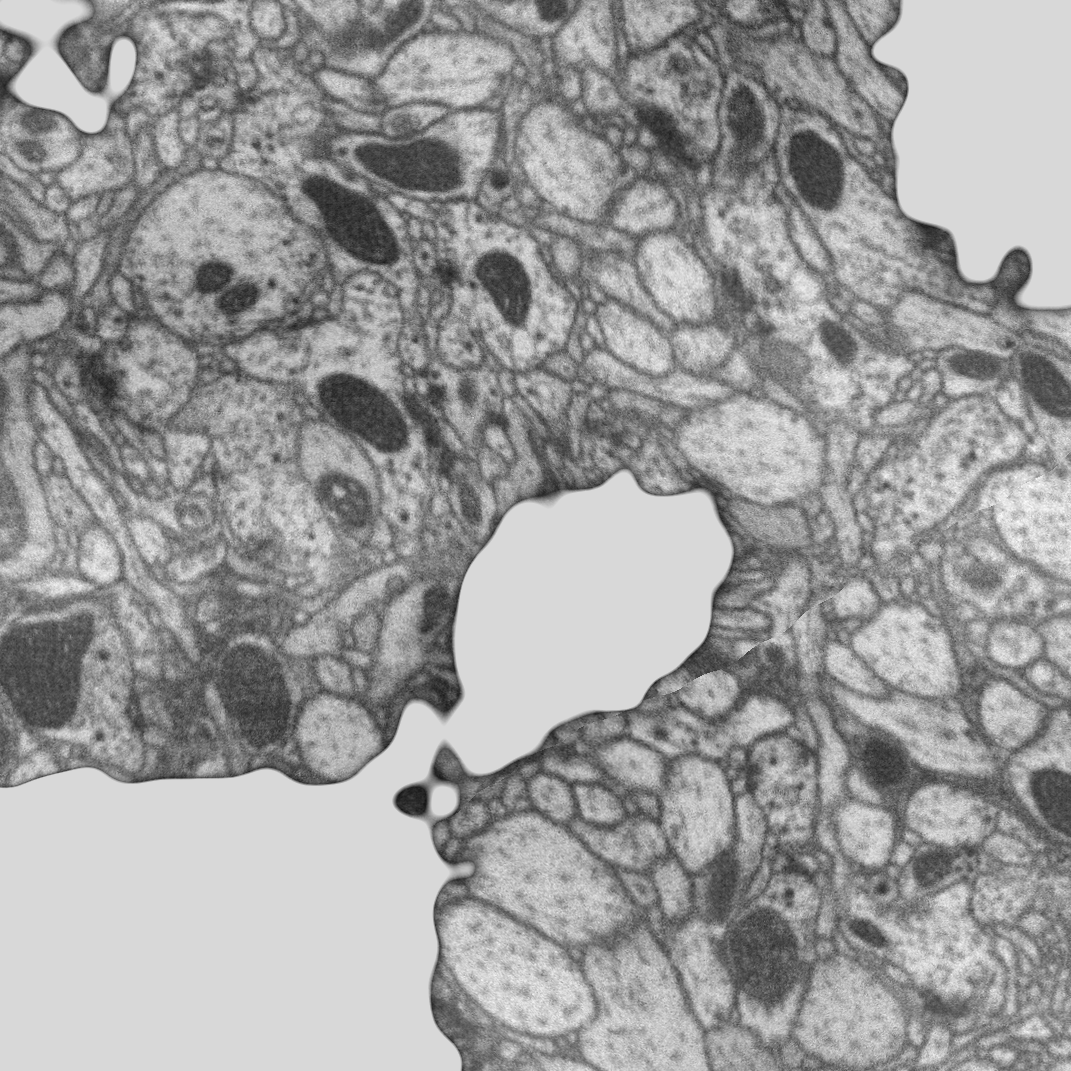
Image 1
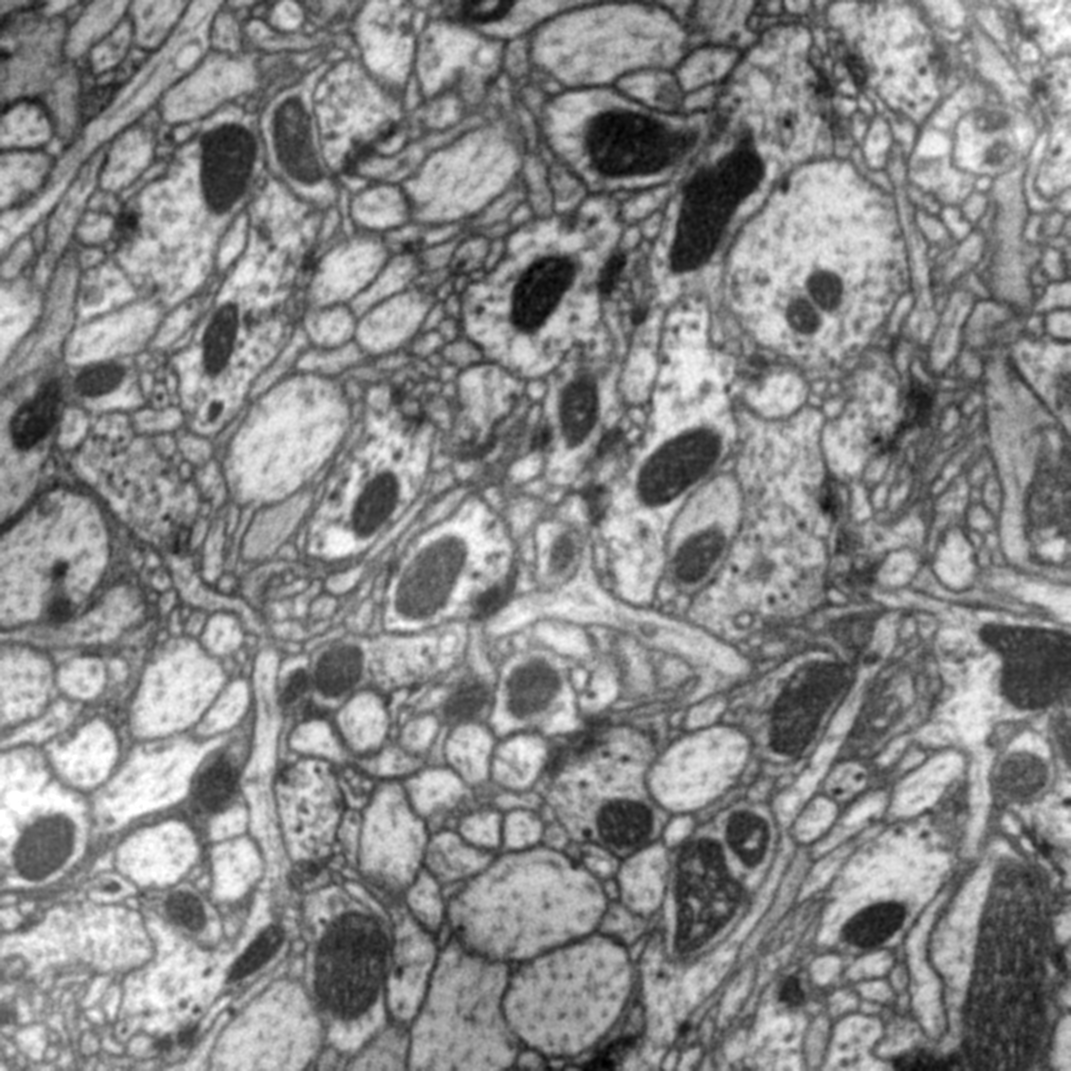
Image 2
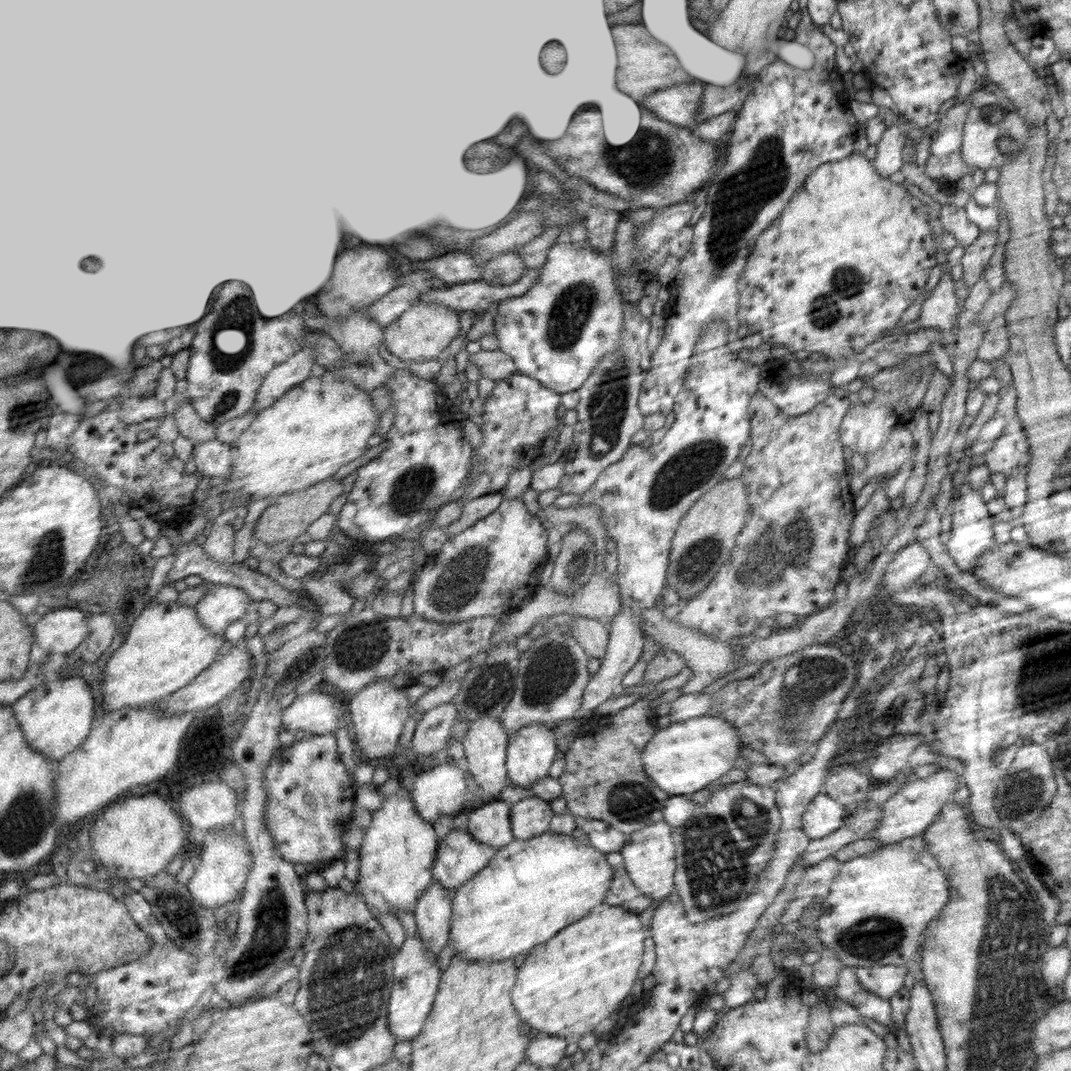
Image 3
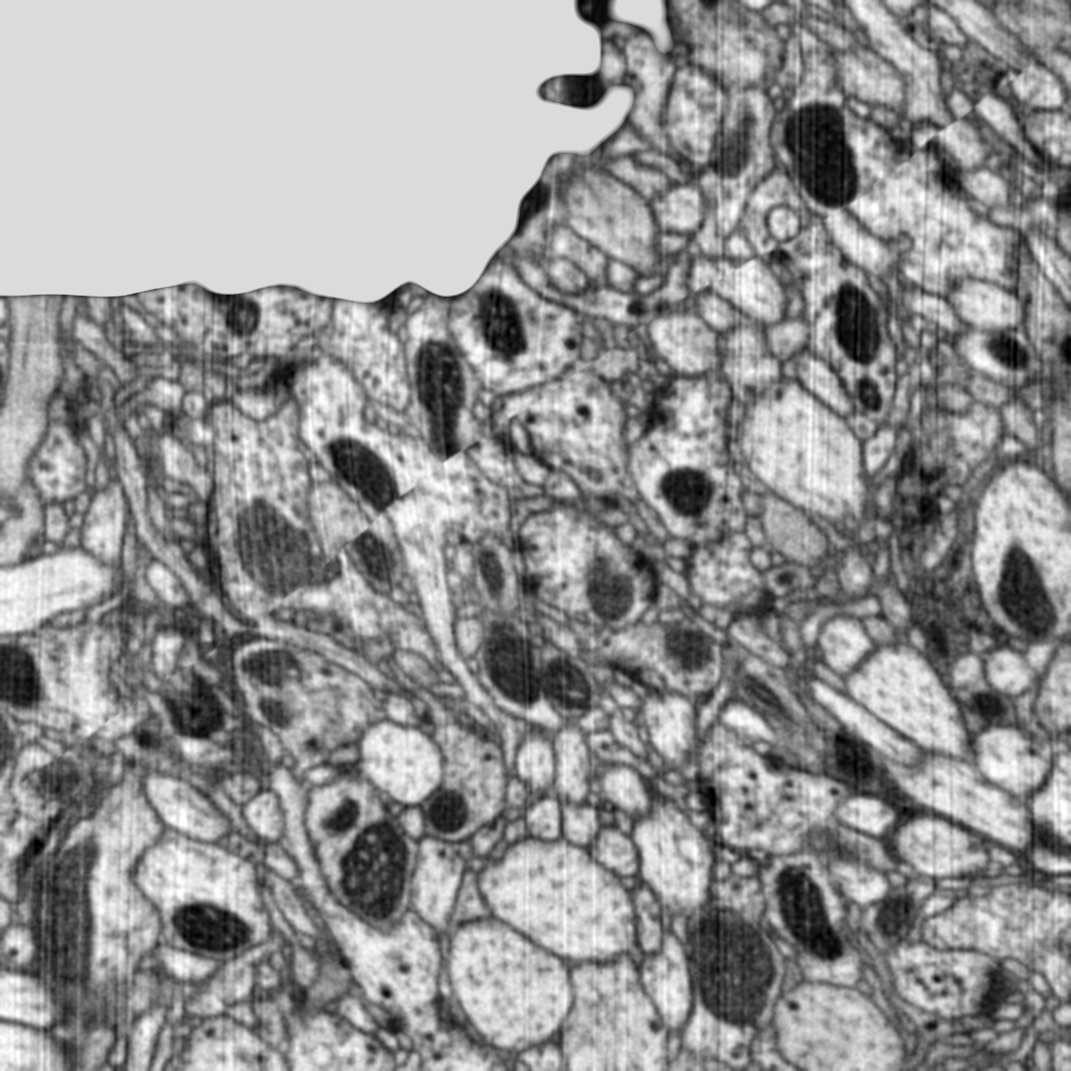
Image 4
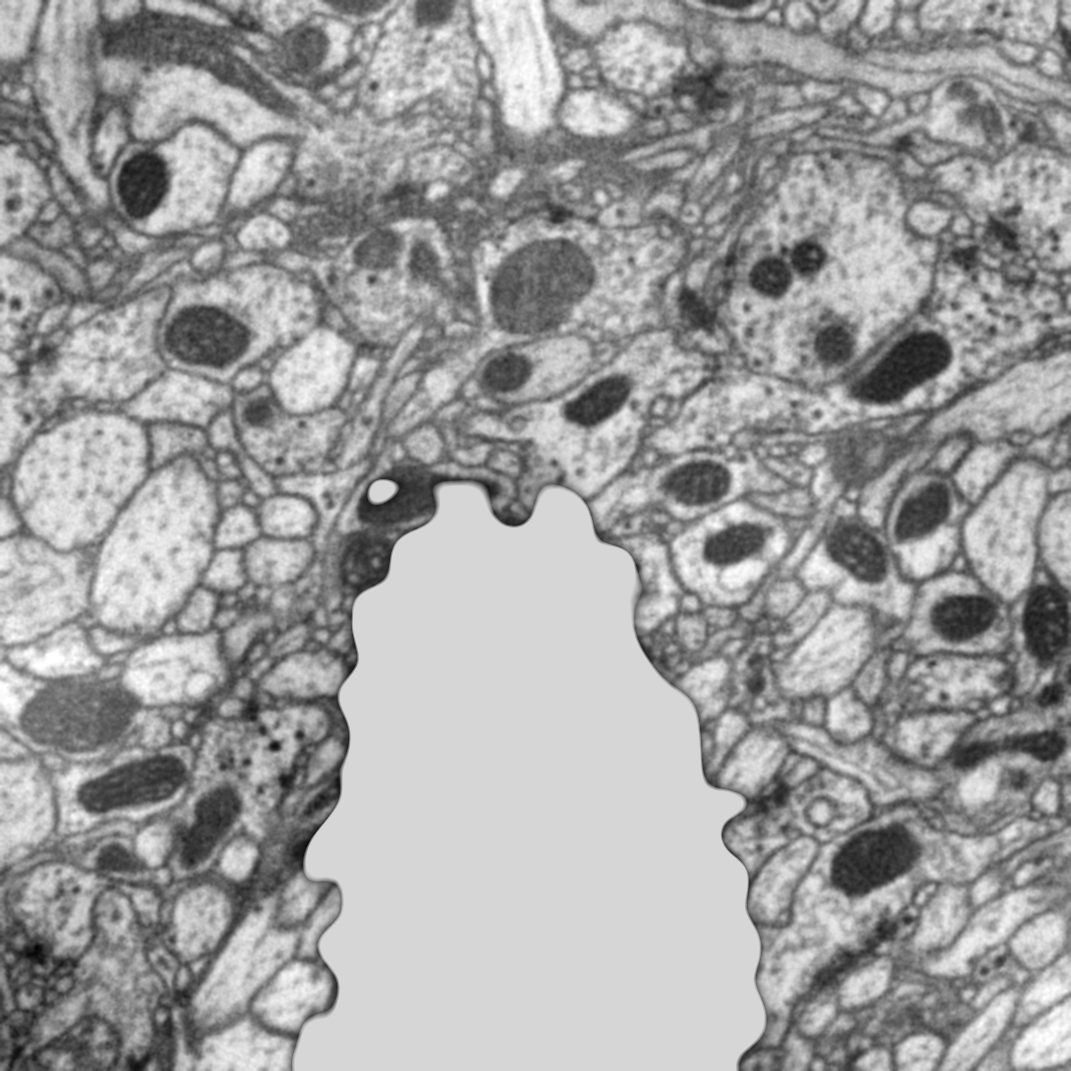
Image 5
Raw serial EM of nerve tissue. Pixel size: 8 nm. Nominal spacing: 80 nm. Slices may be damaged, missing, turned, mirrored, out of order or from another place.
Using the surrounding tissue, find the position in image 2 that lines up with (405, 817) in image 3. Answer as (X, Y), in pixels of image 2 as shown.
(393, 821)

